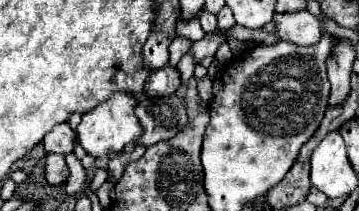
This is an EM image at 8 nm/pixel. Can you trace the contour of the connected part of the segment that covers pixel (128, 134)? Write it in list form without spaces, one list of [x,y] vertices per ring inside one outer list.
[[[112,94],[108,100],[104,100],[102,104],[98,104],[94,110],[86,112],[82,116],[82,122],[78,126],[78,140],[82,144],[82,148],[100,158],[100,156],[108,156],[108,154],[114,154],[114,152],[120,152],[128,142],[136,142],[140,136],[142,136],[142,126],[140,126],[140,120],[136,118],[134,114],[134,108],[136,108],[138,100],[132,96],[132,94]]]

